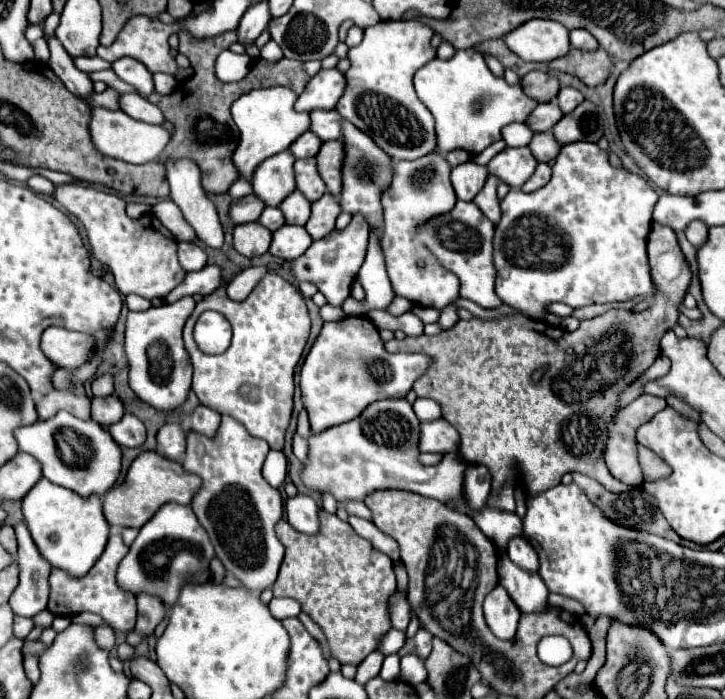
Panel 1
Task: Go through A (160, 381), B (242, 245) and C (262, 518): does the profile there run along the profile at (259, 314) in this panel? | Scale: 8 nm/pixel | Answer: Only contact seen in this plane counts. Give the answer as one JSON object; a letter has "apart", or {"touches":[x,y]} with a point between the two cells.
{"A":{"touches":[185,346]},"B":"apart","C":{"touches":[247,429]}}

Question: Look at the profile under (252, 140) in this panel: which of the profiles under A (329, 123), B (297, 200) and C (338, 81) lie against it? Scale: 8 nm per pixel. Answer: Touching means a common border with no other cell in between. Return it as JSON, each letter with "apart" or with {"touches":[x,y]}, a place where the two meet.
{"A":{"touches":[310,120]},"B":"apart","C":{"touches":[299,110]}}

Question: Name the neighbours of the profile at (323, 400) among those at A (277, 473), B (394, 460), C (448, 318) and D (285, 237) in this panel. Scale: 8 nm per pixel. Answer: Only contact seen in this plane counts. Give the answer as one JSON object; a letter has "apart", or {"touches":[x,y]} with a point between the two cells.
{"A":"apart","B":{"touches":[358,415]},"C":"apart","D":"apart"}

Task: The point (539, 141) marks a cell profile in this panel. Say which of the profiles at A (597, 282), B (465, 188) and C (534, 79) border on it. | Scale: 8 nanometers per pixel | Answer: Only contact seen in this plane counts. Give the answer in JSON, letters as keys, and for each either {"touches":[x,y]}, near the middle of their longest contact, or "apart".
{"A":{"touches":[558,153]},"B":"apart","C":"apart"}

